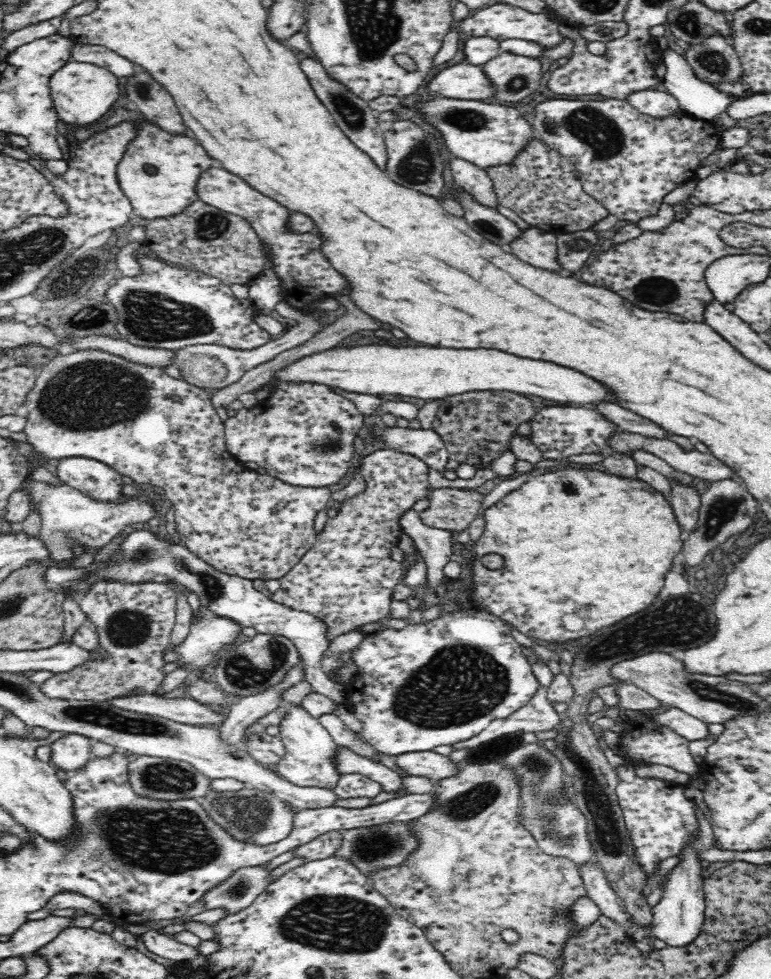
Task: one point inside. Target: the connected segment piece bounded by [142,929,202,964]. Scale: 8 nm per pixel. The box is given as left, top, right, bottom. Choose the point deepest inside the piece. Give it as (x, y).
(165, 946)

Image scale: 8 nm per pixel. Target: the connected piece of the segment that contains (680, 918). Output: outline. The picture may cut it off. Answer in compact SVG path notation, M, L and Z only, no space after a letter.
M700 830L693 831L685 848L677 855L681 860L666 876L661 900L652 909L652 922L648 926L634 923L628 930L623 929L623 936L632 938L634 941L660 938L666 942L667 946L686 946L700 934L705 916L704 877L701 875L700 852L694 844L700 834Z

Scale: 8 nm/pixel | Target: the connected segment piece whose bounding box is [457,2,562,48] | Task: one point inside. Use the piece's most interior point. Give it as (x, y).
(500, 21)

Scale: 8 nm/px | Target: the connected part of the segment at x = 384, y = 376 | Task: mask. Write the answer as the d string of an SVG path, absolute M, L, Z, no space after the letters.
M372 342L339 345L335 349L308 355L294 362L292 366L276 373L275 378L280 379L281 383L306 381L357 394L408 396L426 400L440 400L471 391L494 390L533 395L559 403L610 402L602 384L576 370L556 366L552 362L516 358L500 350L448 350L432 346L426 348L420 344L416 348Z

